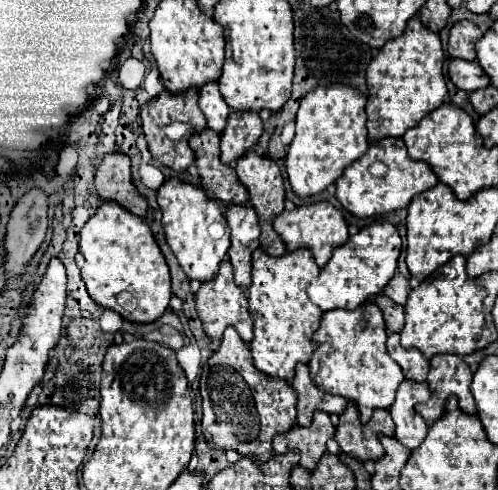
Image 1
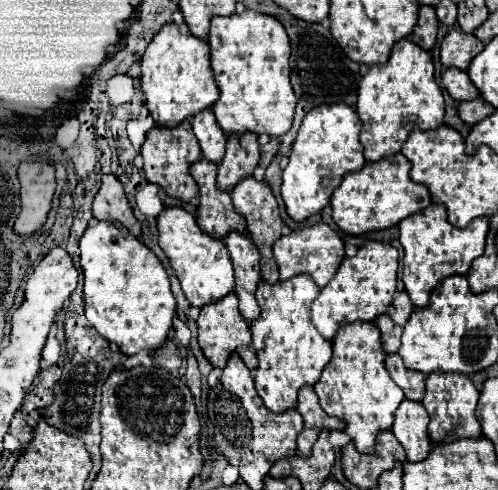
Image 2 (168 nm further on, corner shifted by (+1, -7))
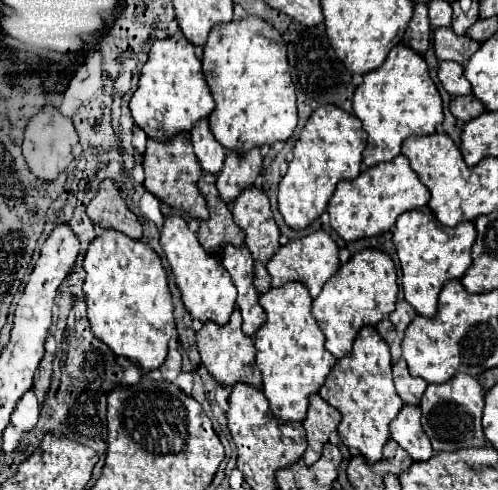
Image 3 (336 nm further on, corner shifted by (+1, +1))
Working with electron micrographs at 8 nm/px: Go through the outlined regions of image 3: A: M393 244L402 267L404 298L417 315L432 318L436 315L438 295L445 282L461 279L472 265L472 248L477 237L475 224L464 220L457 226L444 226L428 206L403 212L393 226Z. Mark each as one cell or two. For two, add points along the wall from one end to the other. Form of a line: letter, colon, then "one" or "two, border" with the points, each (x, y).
A: one

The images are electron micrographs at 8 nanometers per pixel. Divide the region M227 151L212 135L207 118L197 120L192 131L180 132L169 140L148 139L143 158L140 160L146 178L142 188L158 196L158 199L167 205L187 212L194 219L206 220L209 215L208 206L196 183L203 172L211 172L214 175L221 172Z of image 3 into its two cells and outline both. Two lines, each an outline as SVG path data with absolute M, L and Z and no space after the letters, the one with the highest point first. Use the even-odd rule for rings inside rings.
M207 118L194 123L191 131L191 144L200 162L203 172L217 175L221 172L227 149L218 143L210 130Z
M191 131L180 132L166 141L148 139L147 146L140 160L145 170L142 188L152 192L167 205L183 210L194 219L206 220L209 211L204 196L196 183L202 177L203 170L191 144Z

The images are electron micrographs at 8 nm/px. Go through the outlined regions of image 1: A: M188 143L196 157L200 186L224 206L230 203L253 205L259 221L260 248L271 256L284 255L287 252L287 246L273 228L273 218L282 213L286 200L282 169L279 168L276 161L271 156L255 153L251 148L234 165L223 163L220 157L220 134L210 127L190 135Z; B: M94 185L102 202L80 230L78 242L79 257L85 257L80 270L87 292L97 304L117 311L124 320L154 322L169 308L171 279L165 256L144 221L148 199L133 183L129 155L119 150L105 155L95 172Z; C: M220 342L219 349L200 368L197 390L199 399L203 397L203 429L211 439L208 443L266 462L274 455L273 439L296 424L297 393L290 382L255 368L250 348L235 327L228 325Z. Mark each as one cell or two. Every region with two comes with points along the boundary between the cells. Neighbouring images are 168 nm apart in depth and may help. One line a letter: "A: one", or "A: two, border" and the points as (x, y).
A: two, border (233, 165), (236, 177), (246, 188), (249, 202)
B: two, border (102, 200), (117, 200), (131, 212), (143, 218)
C: one

